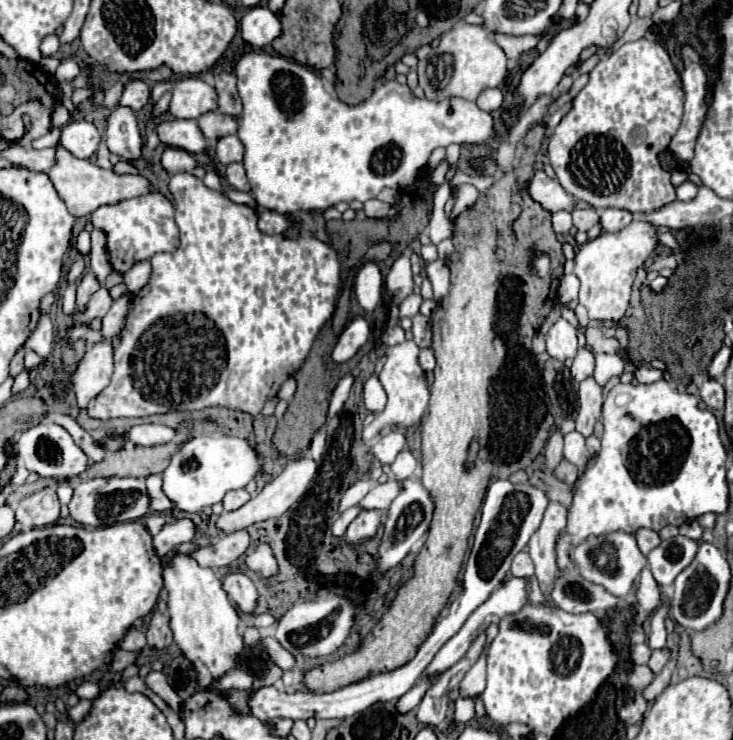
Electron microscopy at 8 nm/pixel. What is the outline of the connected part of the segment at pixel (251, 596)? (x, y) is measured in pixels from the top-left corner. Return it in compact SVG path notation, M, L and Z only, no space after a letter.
M232 572L222 578L222 588L228 594L228 598L242 610L242 612L252 612L256 608L256 584L250 580L250 576L242 572Z

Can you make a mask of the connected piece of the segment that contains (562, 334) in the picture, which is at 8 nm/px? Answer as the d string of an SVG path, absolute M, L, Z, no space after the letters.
M560 318L554 322L546 334L546 350L552 358L556 360L568 360L576 356L578 350L578 340L576 340L576 328Z

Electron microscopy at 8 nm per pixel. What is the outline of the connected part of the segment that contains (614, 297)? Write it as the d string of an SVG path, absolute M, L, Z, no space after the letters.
M632 220L632 224L628 224L620 232L602 232L598 238L588 240L580 246L580 250L576 252L574 274L580 278L580 304L586 306L592 320L618 322L626 314L636 268L644 264L644 260L658 244L658 234L652 224L644 220Z

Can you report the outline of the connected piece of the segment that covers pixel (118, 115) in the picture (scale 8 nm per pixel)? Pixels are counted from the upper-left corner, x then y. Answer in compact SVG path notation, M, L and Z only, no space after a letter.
M116 106L108 118L106 128L108 150L124 160L136 160L142 154L142 136L138 130L138 118L132 108Z

